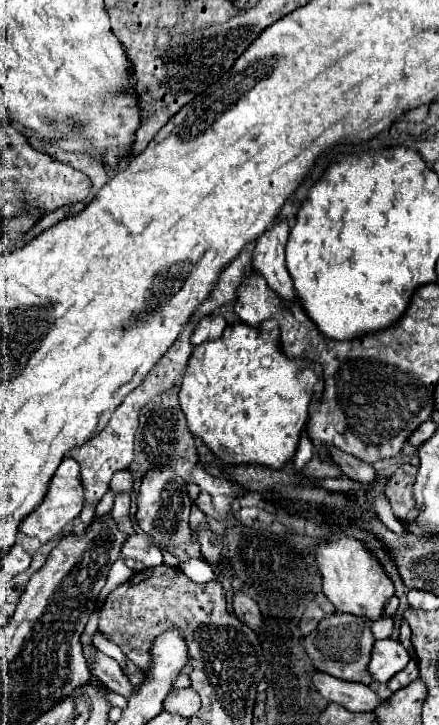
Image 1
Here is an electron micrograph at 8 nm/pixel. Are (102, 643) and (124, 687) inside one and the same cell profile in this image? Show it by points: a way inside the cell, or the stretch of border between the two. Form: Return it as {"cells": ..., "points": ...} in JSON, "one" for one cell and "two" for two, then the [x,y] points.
{"cells":"two","points":[[97,650],[100,650],[102,653],[105,653],[106,655],[112,657],[112,659],[118,661],[120,667],[125,671]]}

